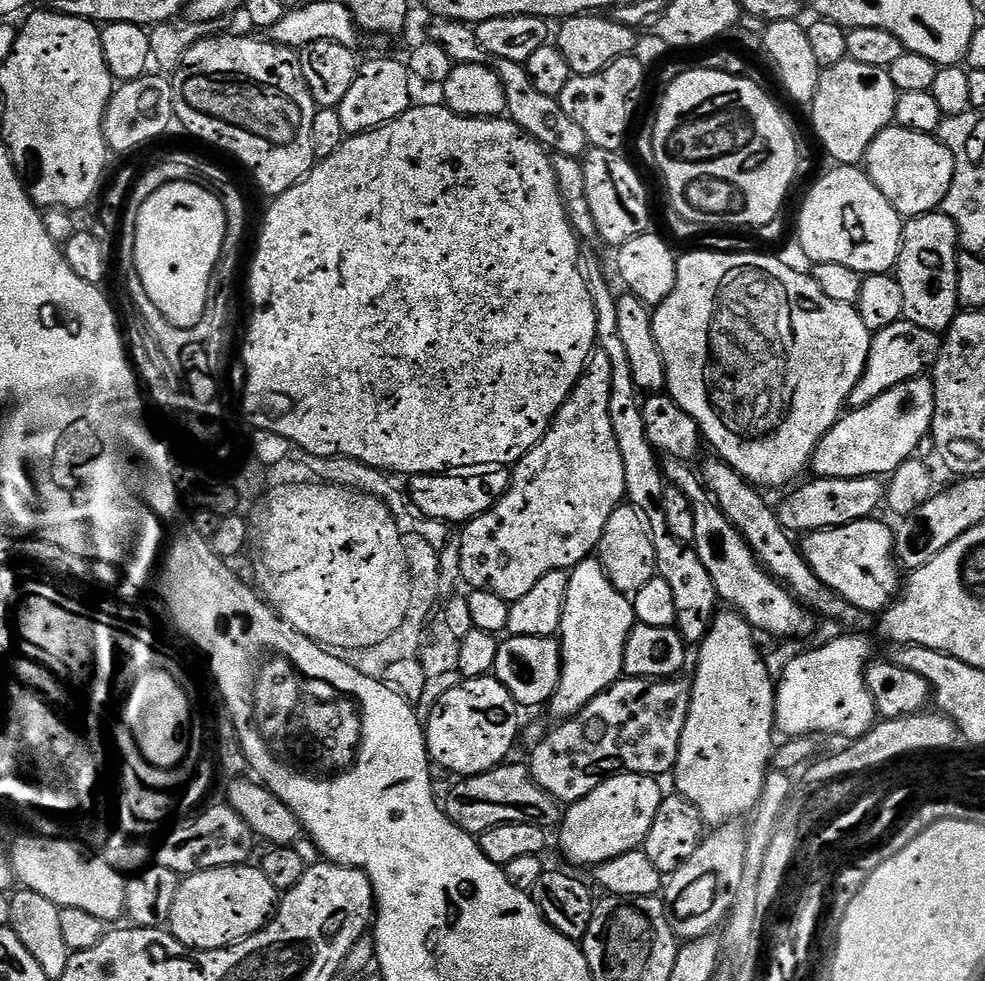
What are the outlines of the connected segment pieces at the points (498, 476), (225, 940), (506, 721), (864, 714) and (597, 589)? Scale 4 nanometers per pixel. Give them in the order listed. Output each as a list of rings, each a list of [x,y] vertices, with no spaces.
[[[487,464],[474,469],[474,474],[425,472],[409,479],[408,493],[414,506],[424,517],[445,522],[449,526],[463,526],[476,516],[486,514],[508,493],[512,468],[502,464]]]
[[[235,864],[233,868],[211,868],[181,879],[167,927],[188,948],[228,948],[247,936],[261,932],[278,907],[278,893],[259,866]]]
[[[495,675],[479,676],[477,680],[461,679],[459,683],[446,689],[437,698],[428,720],[426,716],[426,739],[431,763],[437,769],[445,768],[446,771],[453,772],[453,777],[463,778],[489,772],[511,757],[508,755],[511,754],[512,747],[515,746],[516,740],[518,744],[522,736],[522,709],[510,694],[510,690],[506,690],[506,686],[502,686],[502,682],[497,680]]]
[[[843,634],[837,640],[820,647],[809,647],[793,658],[776,684],[776,727],[785,737],[812,736],[825,732],[828,736],[845,736],[853,742],[867,734],[876,724],[878,713],[876,703],[868,689],[864,673],[873,659],[872,644],[864,636]]]
[[[599,558],[578,562],[568,572],[566,606],[558,633],[560,642],[560,682],[550,701],[556,718],[577,716],[598,694],[625,675],[626,642],[638,621],[632,600],[619,592]]]

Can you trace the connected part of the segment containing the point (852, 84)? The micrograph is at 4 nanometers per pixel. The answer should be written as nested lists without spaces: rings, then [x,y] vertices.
[[[845,58],[820,73],[816,97],[811,102],[812,128],[820,139],[820,144],[836,159],[840,166],[856,166],[868,155],[870,142],[878,138],[882,129],[889,127],[896,118],[896,97],[898,93],[887,68],[866,66],[863,62],[854,62]]]

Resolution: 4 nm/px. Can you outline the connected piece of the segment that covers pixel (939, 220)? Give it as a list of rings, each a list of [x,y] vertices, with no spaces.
[[[943,210],[928,212],[925,216],[913,216],[904,224],[904,241],[900,244],[900,258],[894,269],[895,278],[902,286],[903,319],[914,322],[914,326],[922,326],[922,330],[930,330],[937,334],[947,333],[960,302],[956,261],[960,247],[960,229]]]

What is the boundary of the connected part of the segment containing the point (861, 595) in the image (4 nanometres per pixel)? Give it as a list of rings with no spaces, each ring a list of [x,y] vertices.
[[[869,518],[850,522],[846,526],[838,526],[837,528],[823,528],[820,532],[807,533],[803,537],[804,544],[802,540],[802,555],[805,562],[814,570],[816,577],[827,588],[837,592],[843,600],[850,601],[864,614],[868,614],[868,612],[883,613],[888,605],[897,599],[902,588],[902,576],[900,580],[902,572],[894,555],[893,529],[891,527],[888,529],[882,521],[876,519]]]

